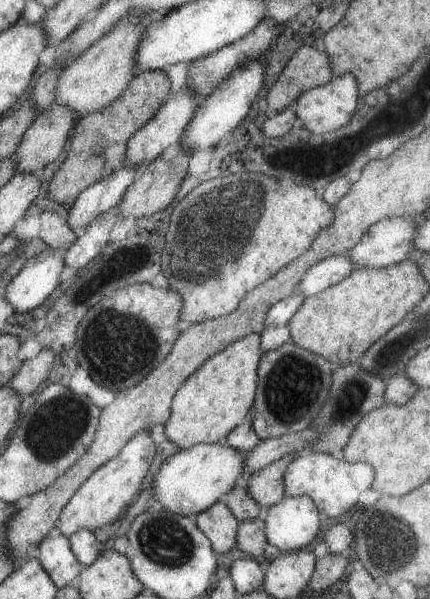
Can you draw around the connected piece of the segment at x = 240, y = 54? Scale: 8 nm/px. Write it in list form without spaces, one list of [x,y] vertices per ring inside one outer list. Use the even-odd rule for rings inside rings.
[[[263,18],[251,32],[247,32],[242,38],[231,42],[231,44],[225,44],[218,50],[215,50],[211,54],[201,56],[189,62],[187,66],[187,78],[185,78],[185,86],[189,90],[193,90],[193,94],[196,97],[196,103],[211,94],[213,90],[223,81],[223,78],[229,76],[231,70],[237,69],[243,62],[249,61],[249,58],[257,58],[259,54],[266,53],[271,46],[271,32],[275,32],[276,22],[273,18]]]

